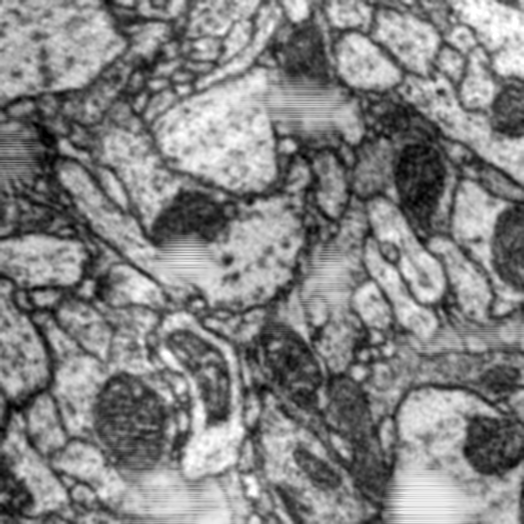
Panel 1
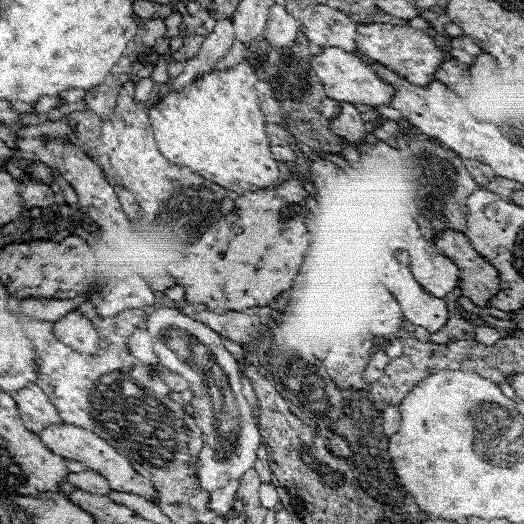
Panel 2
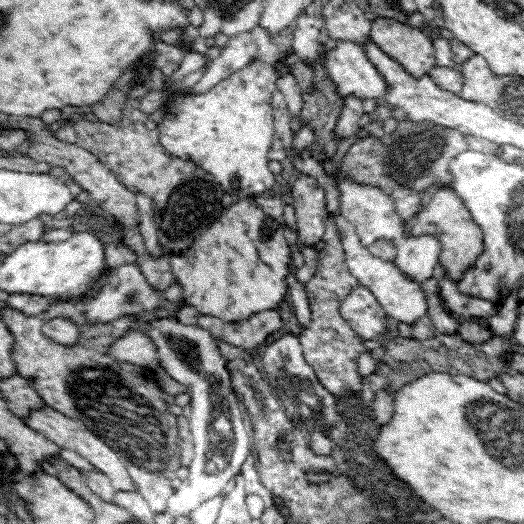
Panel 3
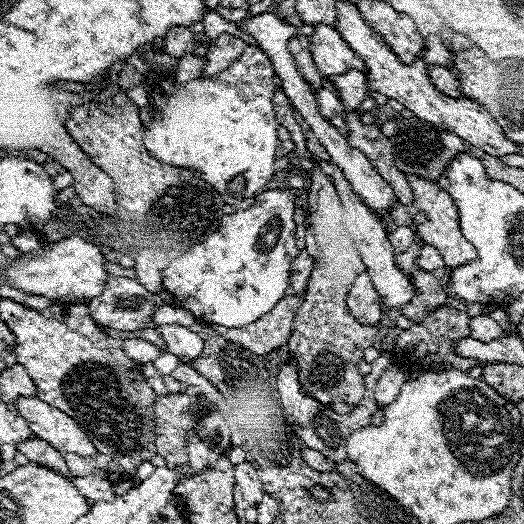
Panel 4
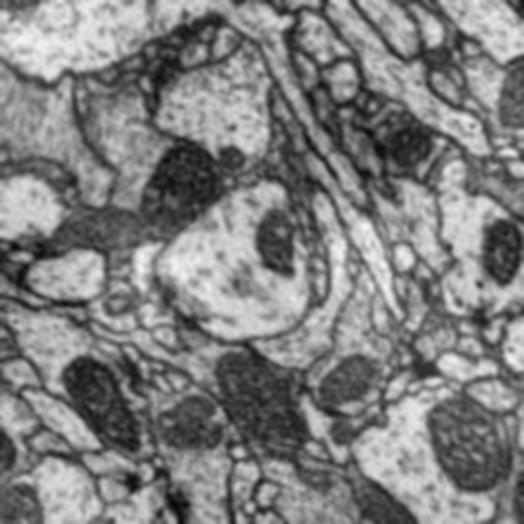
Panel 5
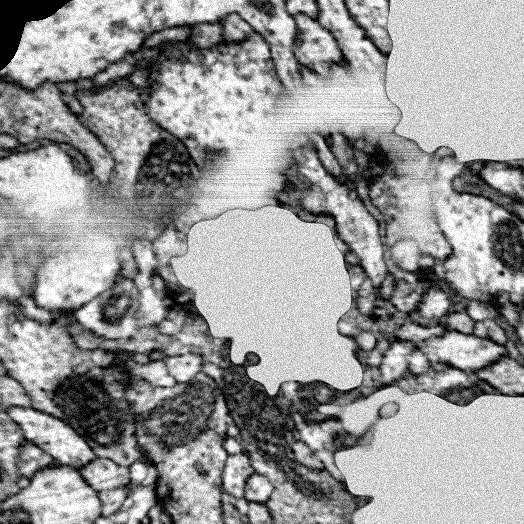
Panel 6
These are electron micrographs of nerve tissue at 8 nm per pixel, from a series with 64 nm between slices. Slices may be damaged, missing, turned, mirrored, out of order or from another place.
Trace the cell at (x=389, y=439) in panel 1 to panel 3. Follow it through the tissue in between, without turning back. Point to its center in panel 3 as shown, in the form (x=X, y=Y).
(x=383, y=407)

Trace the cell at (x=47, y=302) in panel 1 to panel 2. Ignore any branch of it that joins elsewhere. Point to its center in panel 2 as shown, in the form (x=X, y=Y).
(x=47, y=310)

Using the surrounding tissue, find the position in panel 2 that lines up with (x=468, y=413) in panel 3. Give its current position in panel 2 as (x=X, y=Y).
(x=462, y=409)

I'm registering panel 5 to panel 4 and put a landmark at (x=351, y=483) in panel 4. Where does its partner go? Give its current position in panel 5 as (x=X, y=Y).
(x=353, y=473)

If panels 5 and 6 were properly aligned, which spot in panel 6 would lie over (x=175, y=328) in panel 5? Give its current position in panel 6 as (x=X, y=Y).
(x=186, y=318)

